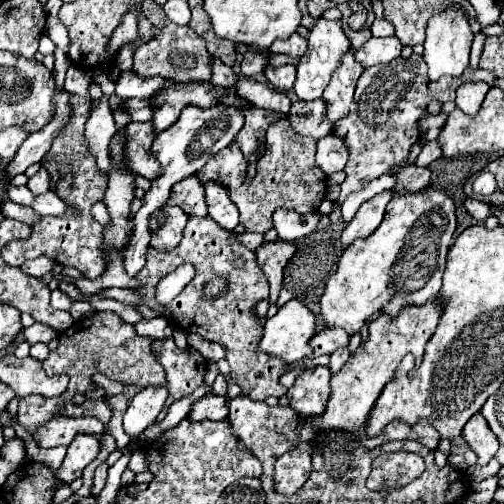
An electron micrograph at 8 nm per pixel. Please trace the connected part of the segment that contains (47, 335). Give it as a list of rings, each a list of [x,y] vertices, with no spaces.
[[[33,323],[31,327],[27,327],[27,329],[21,329],[21,339],[25,339],[29,345],[35,345],[35,343],[39,343],[39,341],[45,341],[45,343],[49,343],[51,339],[53,339],[53,335],[55,335],[55,329],[51,329],[51,327],[47,327],[47,325],[41,325],[41,323]]]

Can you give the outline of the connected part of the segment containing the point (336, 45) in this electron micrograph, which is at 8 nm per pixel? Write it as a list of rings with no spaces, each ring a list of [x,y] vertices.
[[[323,17],[315,23],[315,27],[309,33],[309,49],[305,53],[305,57],[299,61],[297,65],[297,81],[295,81],[295,95],[303,101],[311,101],[311,99],[319,99],[325,91],[325,87],[329,85],[329,79],[333,75],[333,71],[337,69],[337,65],[341,63],[343,55],[347,51],[351,51],[351,41],[347,39],[347,35],[343,33],[343,25],[341,21],[325,21]]]

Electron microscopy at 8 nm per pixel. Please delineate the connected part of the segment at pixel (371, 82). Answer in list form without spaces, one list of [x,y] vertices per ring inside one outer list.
[[[411,55],[409,59],[393,59],[387,65],[375,65],[363,71],[363,75],[357,81],[355,89],[355,99],[349,115],[341,119],[335,127],[335,135],[343,139],[345,147],[349,149],[349,161],[345,165],[347,179],[341,183],[341,195],[335,201],[335,207],[341,207],[345,197],[353,191],[363,189],[369,185],[373,179],[381,177],[384,173],[390,173],[394,167],[399,170],[393,176],[397,179],[395,187],[391,193],[417,193],[423,191],[431,185],[431,171],[428,168],[417,167],[416,165],[403,165],[409,157],[411,145],[419,139],[417,131],[417,121],[425,115],[427,103],[431,99],[437,101],[455,101],[455,91],[467,81],[485,81],[493,85],[495,77],[483,69],[469,69],[465,75],[451,79],[451,77],[441,77],[439,81],[429,81],[427,77],[427,67],[423,57]]]

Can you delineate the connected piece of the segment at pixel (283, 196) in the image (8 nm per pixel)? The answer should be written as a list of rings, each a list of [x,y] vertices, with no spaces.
[[[281,119],[267,129],[267,173],[265,169],[257,169],[255,179],[249,181],[245,169],[247,161],[243,159],[243,153],[239,151],[239,147],[231,145],[225,147],[225,151],[219,151],[215,157],[211,157],[207,165],[201,171],[197,171],[201,183],[213,179],[221,181],[229,189],[229,197],[241,213],[241,223],[245,231],[269,231],[273,227],[271,215],[279,207],[297,211],[301,215],[313,213],[325,197],[327,175],[315,165],[315,139],[303,139],[295,135],[287,119]]]

